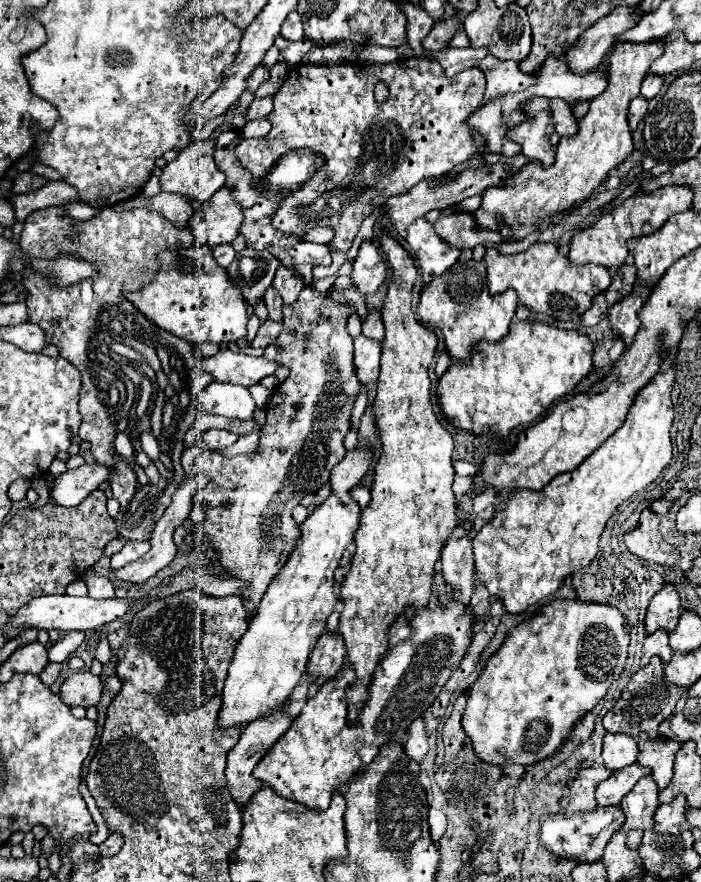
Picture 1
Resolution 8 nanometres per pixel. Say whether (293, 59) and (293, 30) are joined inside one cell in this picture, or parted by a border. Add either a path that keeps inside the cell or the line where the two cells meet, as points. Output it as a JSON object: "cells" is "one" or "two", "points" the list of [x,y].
{"cells":"two","points":[[281,36],[285,37],[286,39],[289,39],[290,41],[300,41],[300,39],[303,39],[305,36]]}

